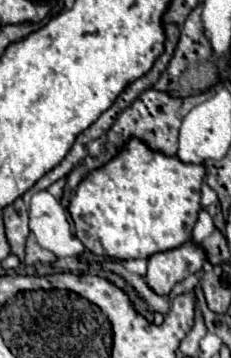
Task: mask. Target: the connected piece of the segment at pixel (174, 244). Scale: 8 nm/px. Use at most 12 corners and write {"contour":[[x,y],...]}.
{"contour":[[132,138],[68,206],[90,252],[178,248],[202,164]]}

